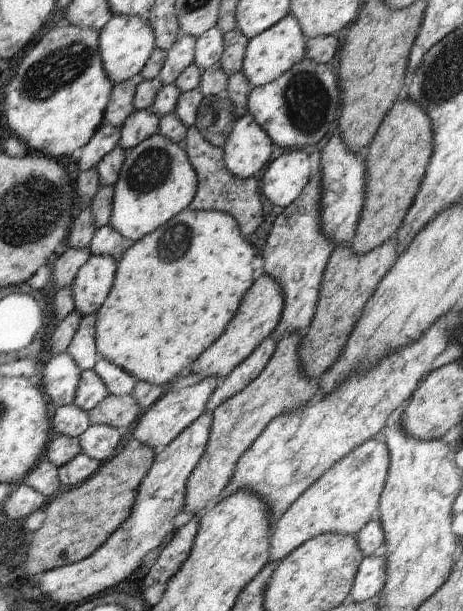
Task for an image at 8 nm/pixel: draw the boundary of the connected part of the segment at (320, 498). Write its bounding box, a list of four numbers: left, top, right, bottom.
[270,439,390,561]

